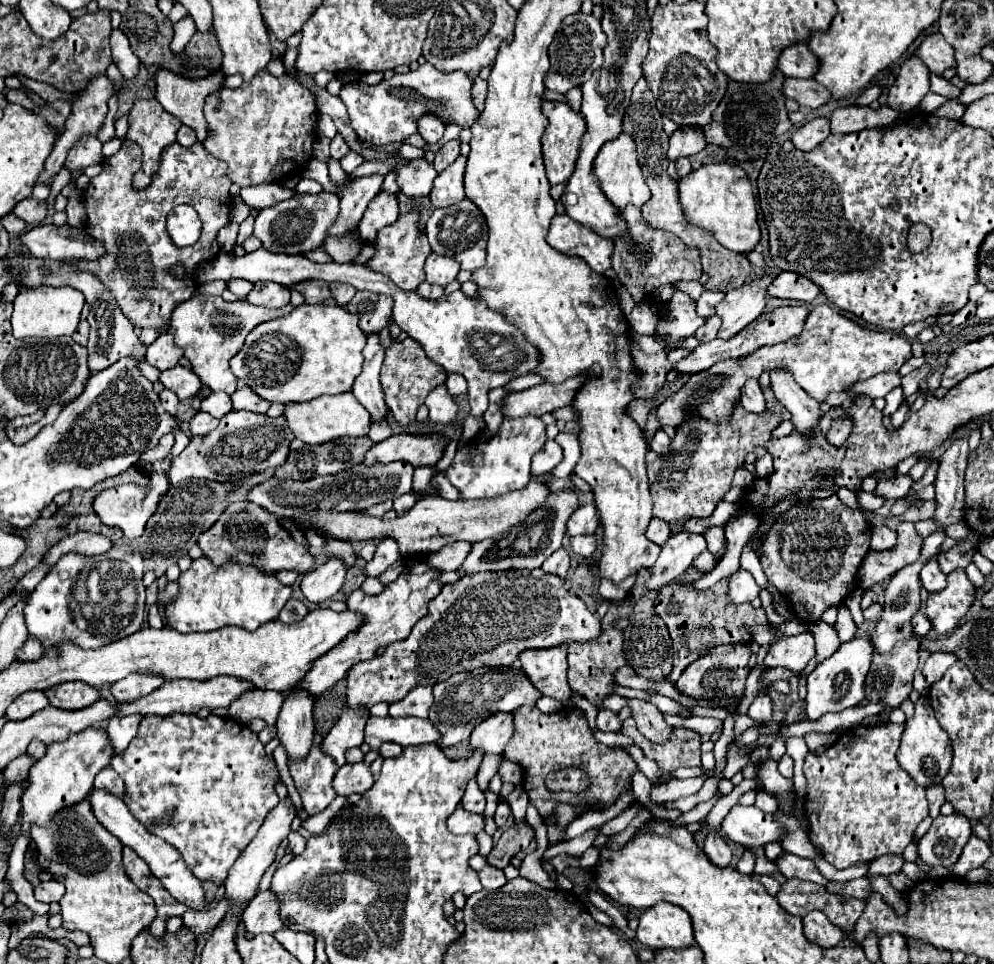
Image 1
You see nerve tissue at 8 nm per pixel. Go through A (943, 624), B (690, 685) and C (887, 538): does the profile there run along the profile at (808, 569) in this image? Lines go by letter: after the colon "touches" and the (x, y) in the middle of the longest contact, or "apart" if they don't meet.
A: apart
B: apart
C: touches (870, 538)

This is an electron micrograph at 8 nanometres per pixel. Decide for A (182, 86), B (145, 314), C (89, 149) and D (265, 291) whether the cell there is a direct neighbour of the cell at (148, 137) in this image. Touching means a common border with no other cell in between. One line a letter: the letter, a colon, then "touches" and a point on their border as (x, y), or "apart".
A: touches (166, 111)
B: touches (141, 163)
C: apart
D: apart

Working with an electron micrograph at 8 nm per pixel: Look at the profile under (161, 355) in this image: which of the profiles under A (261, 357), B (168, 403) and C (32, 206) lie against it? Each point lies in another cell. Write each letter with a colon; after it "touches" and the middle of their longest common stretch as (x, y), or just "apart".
A: apart
B: apart
C: apart

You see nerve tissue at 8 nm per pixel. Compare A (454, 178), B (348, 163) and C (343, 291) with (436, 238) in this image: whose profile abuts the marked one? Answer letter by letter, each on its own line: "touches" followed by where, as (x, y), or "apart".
A: touches (451, 204)
B: apart
C: apart

